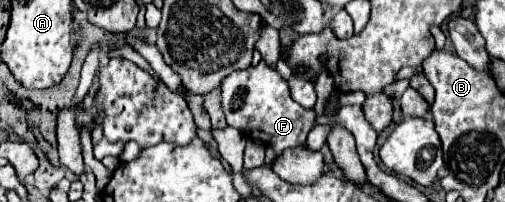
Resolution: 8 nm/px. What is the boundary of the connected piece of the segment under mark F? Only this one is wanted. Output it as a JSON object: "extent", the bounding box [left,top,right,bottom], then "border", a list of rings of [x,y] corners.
{"extent":[222,62,316,152],"border":[[[264,62],[246,70],[232,72],[222,82],[222,106],[226,112],[228,126],[238,128],[252,140],[270,144],[276,152],[282,152],[284,148],[302,146],[310,128],[316,122],[314,110],[306,110],[298,102],[294,102],[286,80],[276,70],[268,68]]]}

